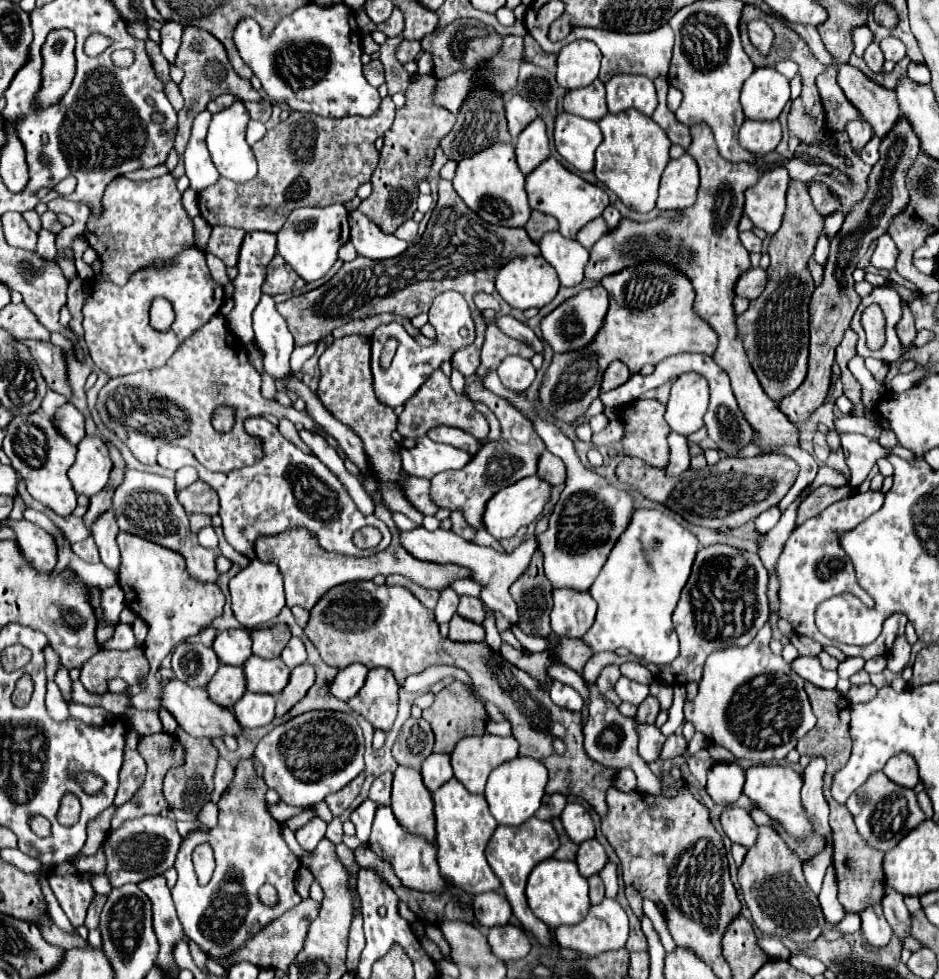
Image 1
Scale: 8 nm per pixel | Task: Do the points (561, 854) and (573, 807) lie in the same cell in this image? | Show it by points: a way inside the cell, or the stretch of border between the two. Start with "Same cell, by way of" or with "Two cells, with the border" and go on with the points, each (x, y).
Two cells, with the border (560, 818), (562, 825), (564, 826), (565, 832), (567, 832), (567, 834), (569, 835), (569, 838), (575, 844), (579, 845)

